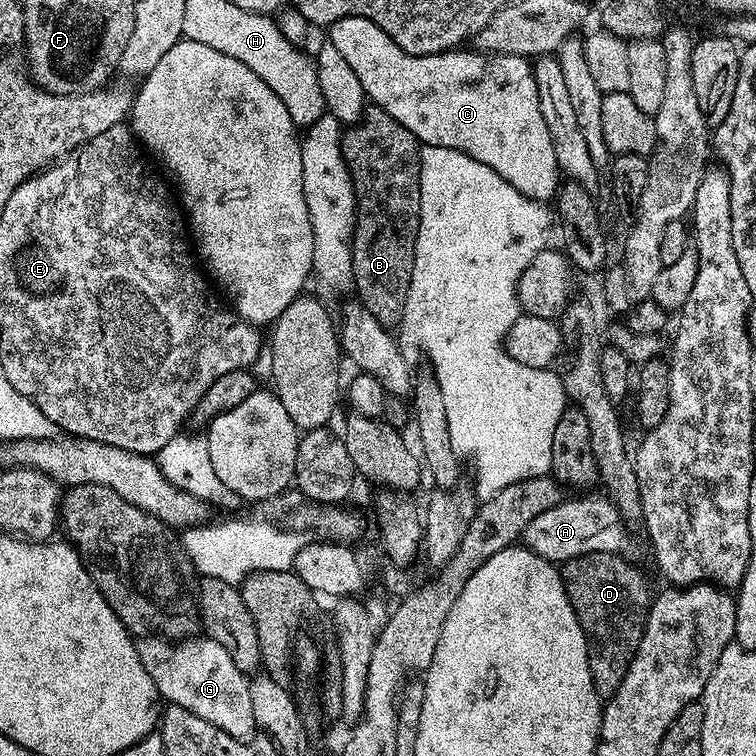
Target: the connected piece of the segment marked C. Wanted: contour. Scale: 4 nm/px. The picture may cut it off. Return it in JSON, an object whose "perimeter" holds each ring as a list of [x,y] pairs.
{"perimeter":[[[357,16],[338,18],[336,25],[329,27],[327,32],[327,43],[335,46],[342,54],[342,58],[346,58],[350,70],[354,70],[354,74],[358,74],[358,82],[362,82],[362,90],[364,91],[365,97],[369,101],[376,103],[382,110],[386,110],[386,114],[390,114],[390,118],[402,122],[402,126],[406,126],[406,130],[410,130],[410,134],[414,134],[421,145],[442,146],[443,148],[458,150],[462,154],[466,154],[470,158],[474,158],[478,162],[490,166],[490,170],[494,170],[499,176],[506,178],[506,182],[510,182],[510,186],[514,186],[514,190],[526,194],[526,198],[530,198],[531,200],[548,202],[555,197],[562,183],[562,173],[558,162],[554,158],[554,142],[550,142],[550,130],[546,130],[546,118],[542,118],[542,106],[538,106],[538,86],[534,82],[532,64],[525,57],[487,56],[479,50],[471,50],[472,52],[449,50],[446,52],[435,52],[429,56],[406,54],[398,46],[398,42],[394,42],[394,38],[390,38],[390,34],[386,34],[386,30],[374,26],[374,22],[370,22],[370,18],[358,18]]]}

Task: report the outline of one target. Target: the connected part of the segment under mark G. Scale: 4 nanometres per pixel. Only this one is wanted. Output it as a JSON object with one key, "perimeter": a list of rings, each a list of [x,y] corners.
{"perimeter":[[[149,634],[139,641],[138,647],[142,666],[146,666],[150,678],[154,678],[157,693],[163,699],[165,696],[168,704],[190,710],[190,714],[218,726],[241,742],[247,741],[257,731],[248,689],[249,677],[240,672],[234,662],[230,662],[230,654],[226,654],[218,642],[203,634],[175,643]]]}

